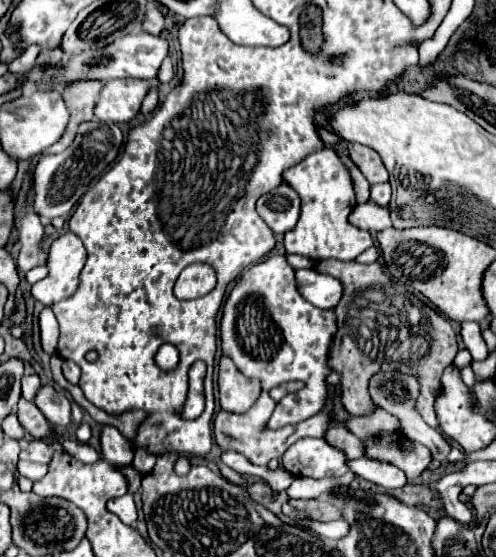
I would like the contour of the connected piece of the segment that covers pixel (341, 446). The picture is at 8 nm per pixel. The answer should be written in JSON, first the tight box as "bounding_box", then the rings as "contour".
{"bounding_box":[325,425,363,459],"contour":[[[343,425],[329,427],[327,433],[325,433],[325,441],[327,441],[331,447],[343,451],[343,453],[347,455],[347,459],[357,459],[357,457],[363,455],[363,445],[361,445],[361,441],[359,441],[353,433],[349,433]]]}

